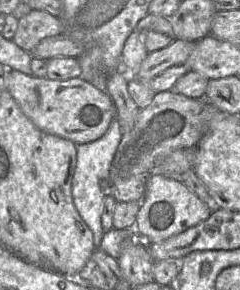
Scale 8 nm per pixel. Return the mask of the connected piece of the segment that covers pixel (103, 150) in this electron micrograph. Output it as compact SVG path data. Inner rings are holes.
M115 117L101 138L89 143L77 144L76 168L72 178L72 197L78 213L93 233L96 248L100 247L105 233L101 223L105 197L109 195L105 194L105 188L110 189L108 183L110 166L121 138L122 129L118 118Z

